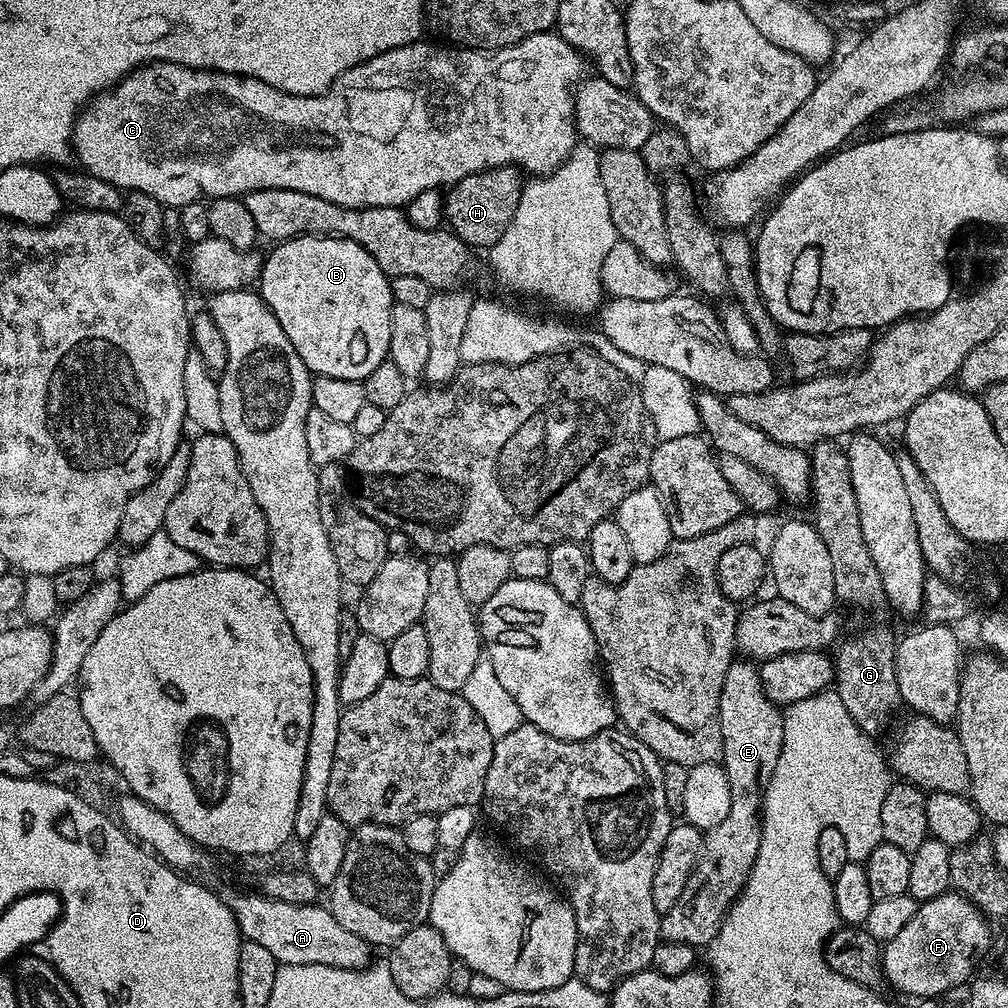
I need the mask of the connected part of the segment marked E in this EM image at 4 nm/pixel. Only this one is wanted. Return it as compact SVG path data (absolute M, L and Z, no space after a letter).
M737 659L730 666L730 670L726 670L726 682L722 682L722 698L720 699L720 729L724 747L722 763L726 770L726 778L730 782L730 814L726 814L726 818L718 822L718 826L704 832L704 845L700 851L700 857L678 902L674 902L674 906L670 906L670 910L662 913L660 918L661 941L682 942L694 949L707 946L715 938L720 929L720 923L724 921L724 915L728 913L733 902L740 897L740 892L748 880L762 838L760 822L764 807L764 790L782 754L784 713L774 702L770 702L770 698L765 694L760 681L759 667L747 659Z

